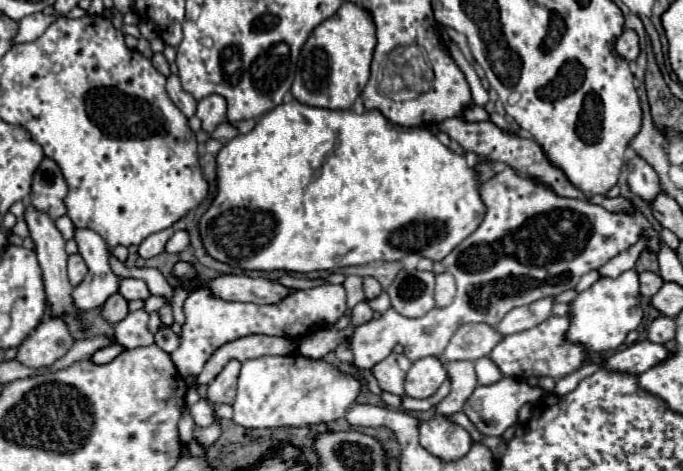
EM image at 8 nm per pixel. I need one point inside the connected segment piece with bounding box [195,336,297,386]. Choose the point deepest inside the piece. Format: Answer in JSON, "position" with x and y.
{"position":[251,346]}

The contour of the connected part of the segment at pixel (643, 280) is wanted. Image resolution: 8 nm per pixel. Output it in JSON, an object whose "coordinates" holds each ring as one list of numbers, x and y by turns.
{"coordinates":[[643,272,643,274,639,274,639,284,641,284,641,296,651,298,661,288,663,278,659,274,653,274,653,272]]}

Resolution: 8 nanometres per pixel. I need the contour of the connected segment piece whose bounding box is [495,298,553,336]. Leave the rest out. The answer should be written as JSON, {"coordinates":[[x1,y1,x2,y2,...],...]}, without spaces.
{"coordinates":[[541,298,533,304,521,306,521,308,513,308,497,326,495,330,501,336,509,336,509,334,517,334,523,330,529,330,537,324,541,324,543,320,547,320,551,316,551,308,553,308,553,298]]}

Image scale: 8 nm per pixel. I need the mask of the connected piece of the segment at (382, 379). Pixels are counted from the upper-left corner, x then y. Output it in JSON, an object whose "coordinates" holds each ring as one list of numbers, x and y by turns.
{"coordinates":[[393,352,381,364,377,364,373,368,373,374,375,374,381,390,403,396,405,394,403,384,405,384,405,376,407,376,409,368,411,368,411,360,403,354]]}

